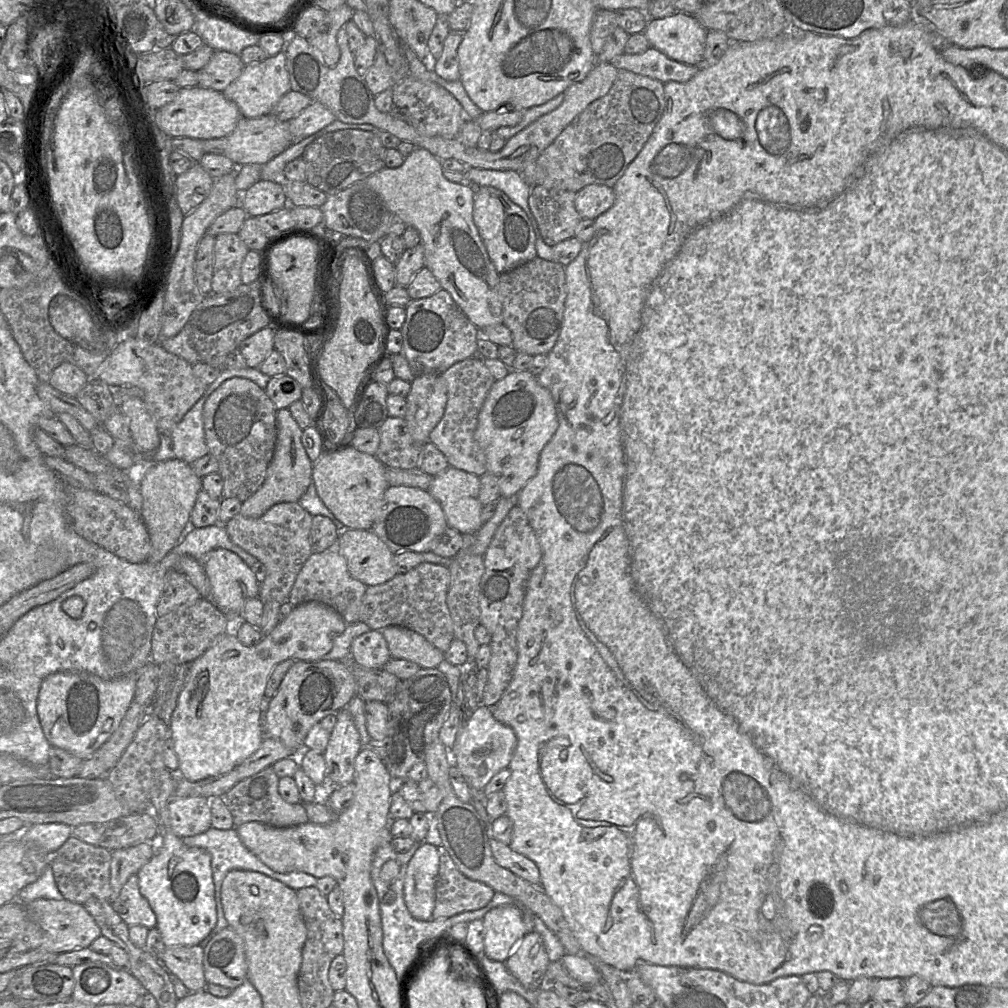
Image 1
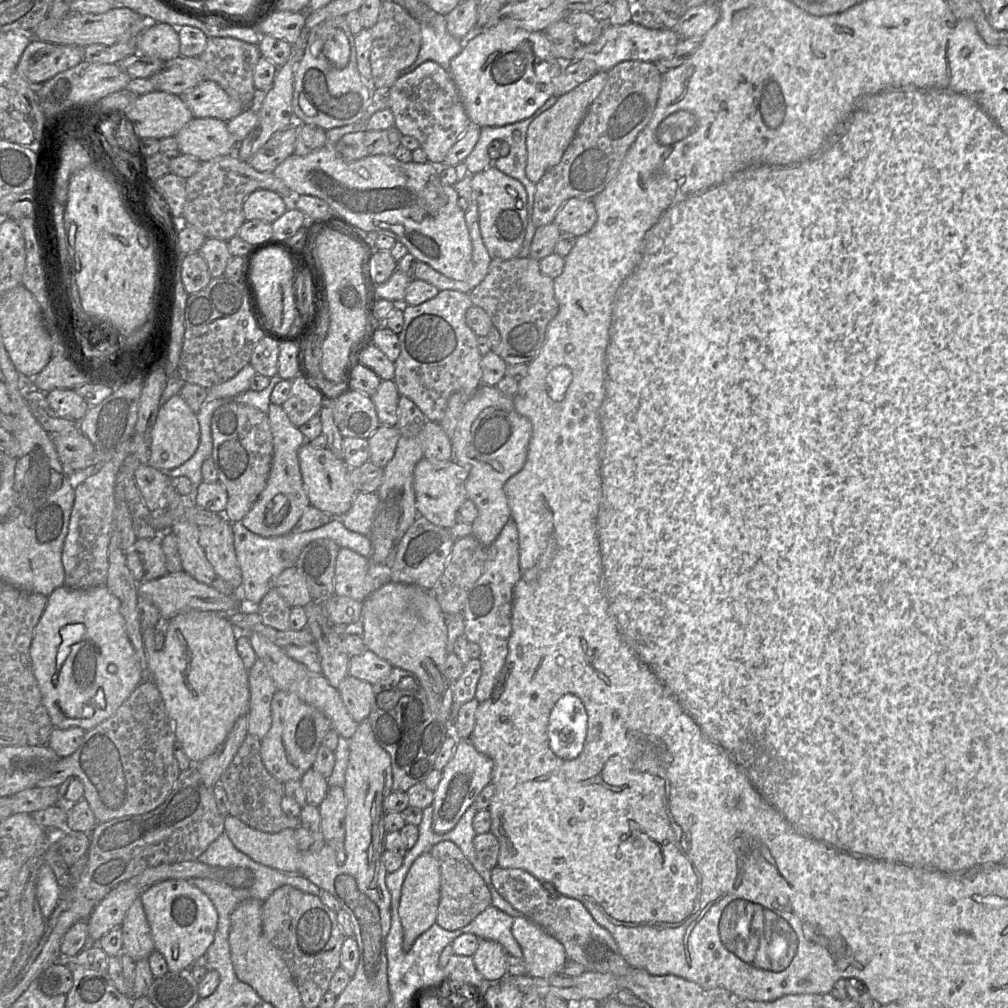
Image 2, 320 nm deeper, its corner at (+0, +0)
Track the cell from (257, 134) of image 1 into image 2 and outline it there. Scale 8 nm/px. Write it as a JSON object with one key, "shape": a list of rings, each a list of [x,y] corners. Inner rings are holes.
{"shape":[[[193,118],[174,136],[181,154],[192,156],[200,162],[235,153],[236,143],[227,129],[227,122],[217,118]]]}

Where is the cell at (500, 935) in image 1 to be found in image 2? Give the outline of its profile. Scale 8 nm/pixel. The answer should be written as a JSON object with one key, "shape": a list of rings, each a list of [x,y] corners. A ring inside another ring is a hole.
{"shape":[[[480,940],[473,960],[486,983],[495,983],[508,975],[507,952],[498,942]]]}

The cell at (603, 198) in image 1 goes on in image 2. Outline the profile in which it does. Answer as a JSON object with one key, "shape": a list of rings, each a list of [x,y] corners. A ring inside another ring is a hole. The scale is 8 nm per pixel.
{"shape":[[[570,198],[558,210],[553,223],[561,232],[574,236],[588,233],[597,221],[597,212],[591,199]]]}

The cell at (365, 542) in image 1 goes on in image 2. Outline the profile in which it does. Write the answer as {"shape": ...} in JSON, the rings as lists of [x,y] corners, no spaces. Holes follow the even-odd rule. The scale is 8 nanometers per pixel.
{"shape":[[[340,548],[335,565],[335,595],[364,602],[375,590],[368,574],[370,564],[369,557],[348,548]]]}

